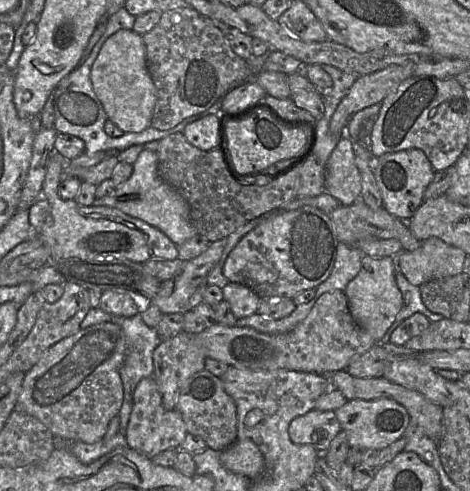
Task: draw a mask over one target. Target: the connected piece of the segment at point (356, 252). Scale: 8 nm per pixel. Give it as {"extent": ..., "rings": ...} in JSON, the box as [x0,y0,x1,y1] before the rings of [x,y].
{"extent":[313,242,364,299],"rings":[[[343,242],[337,246],[334,267],[330,276],[315,289],[313,299],[334,290],[345,291],[347,285],[358,275],[364,254],[356,247]]]}

